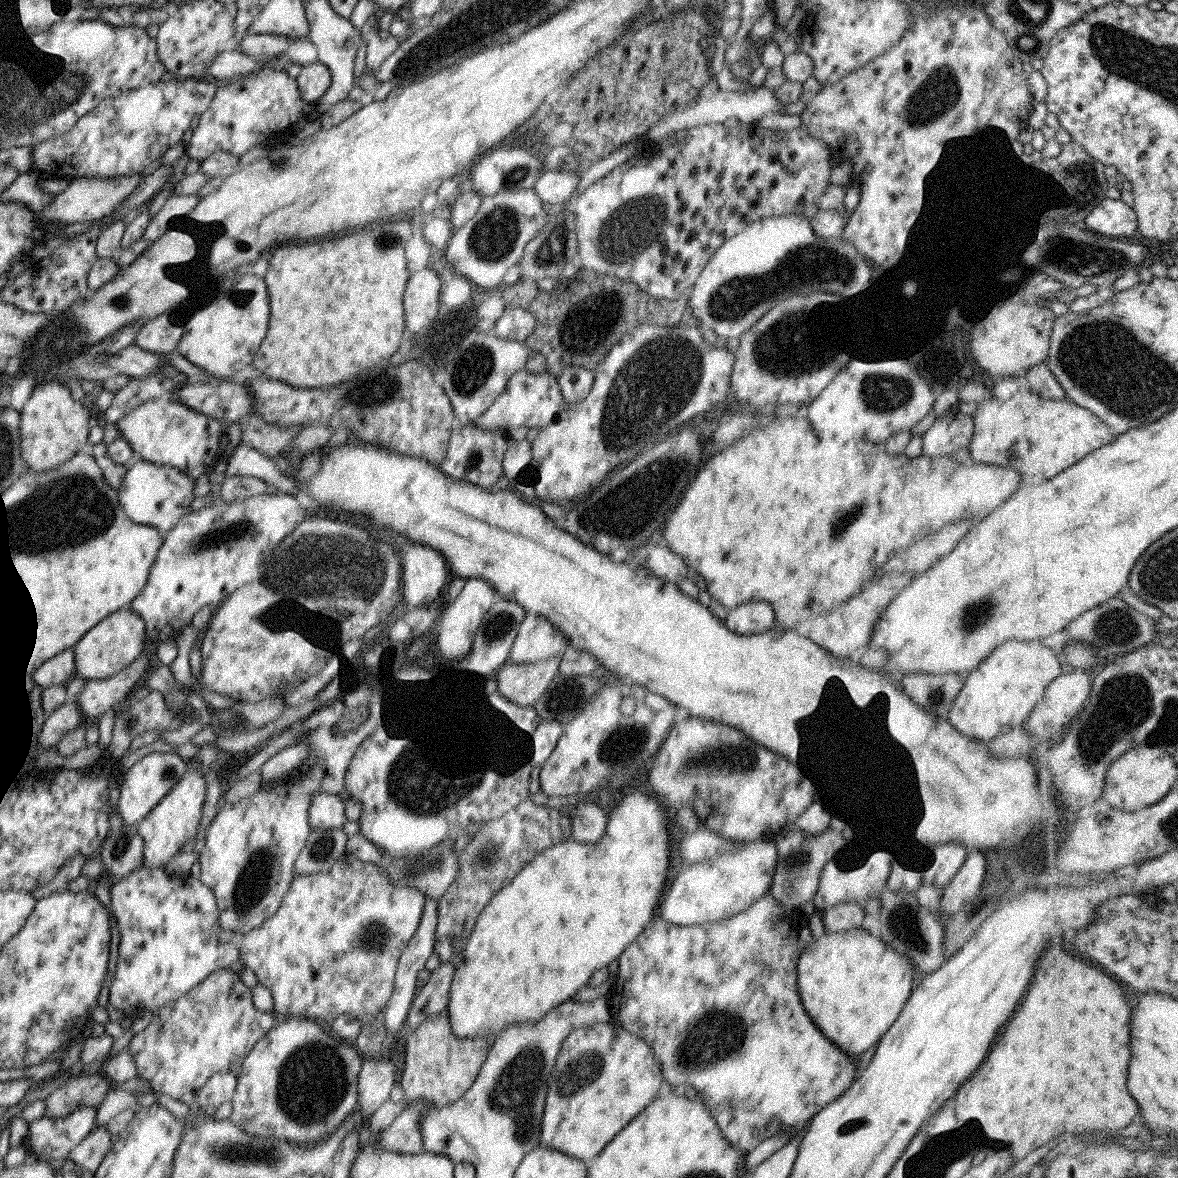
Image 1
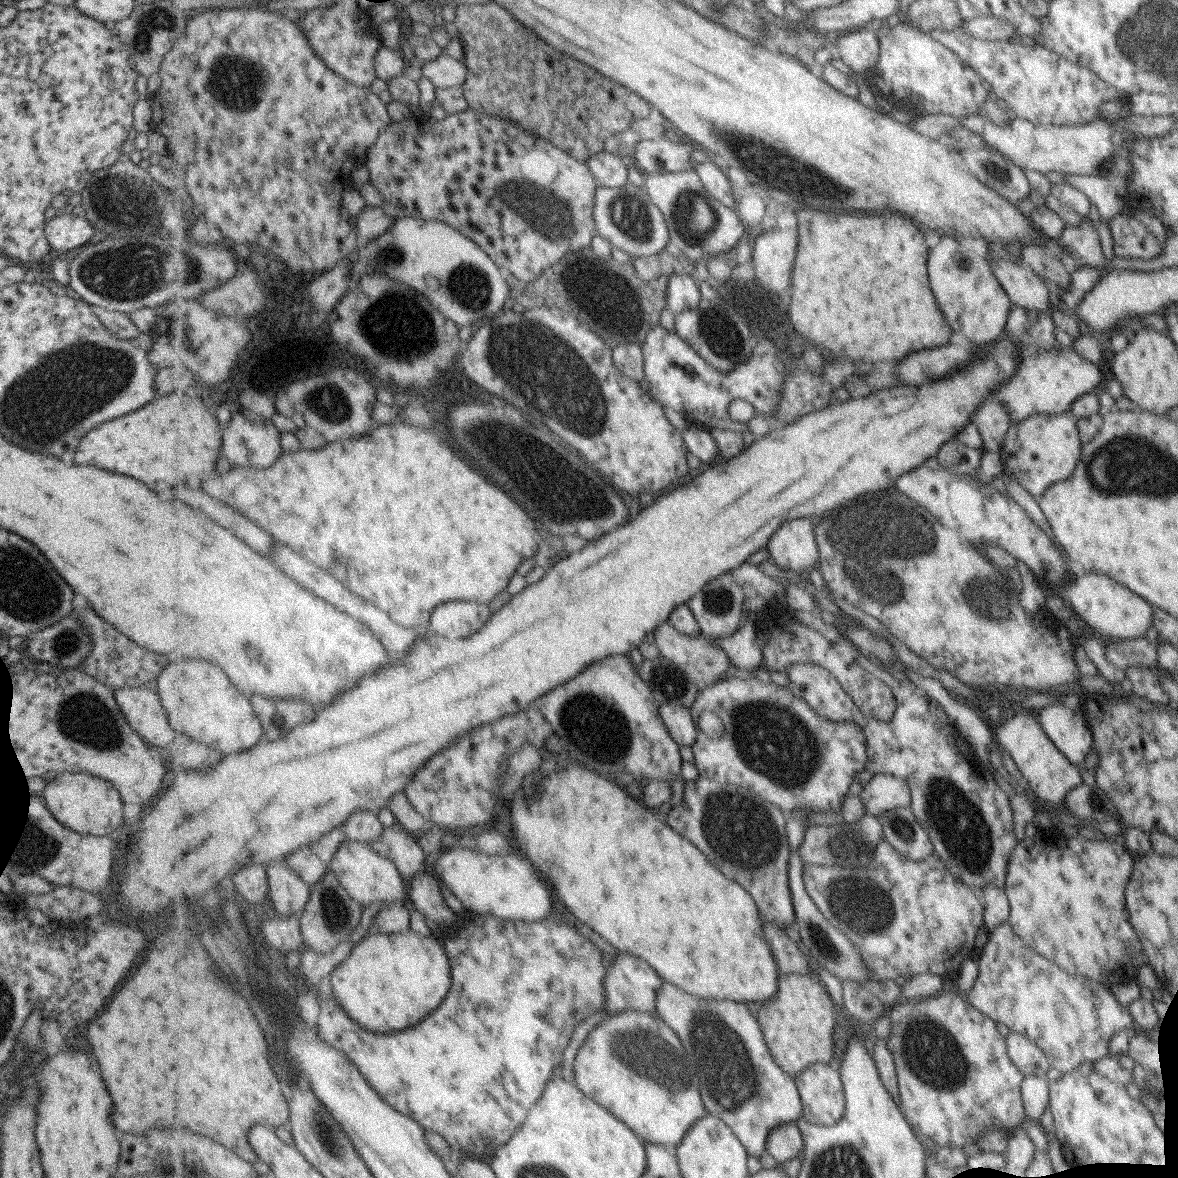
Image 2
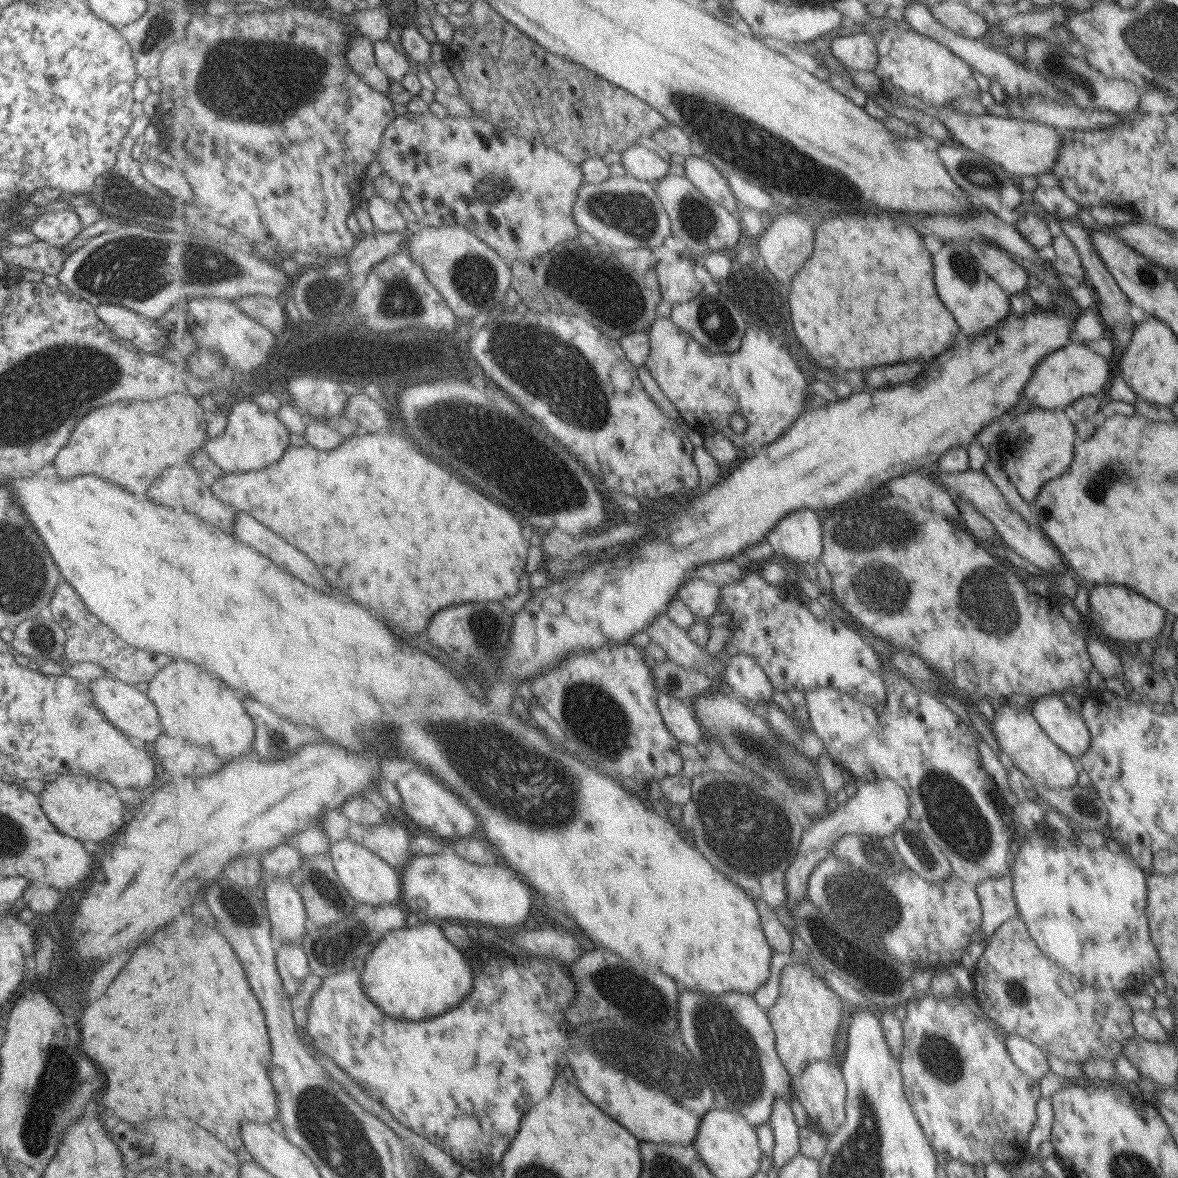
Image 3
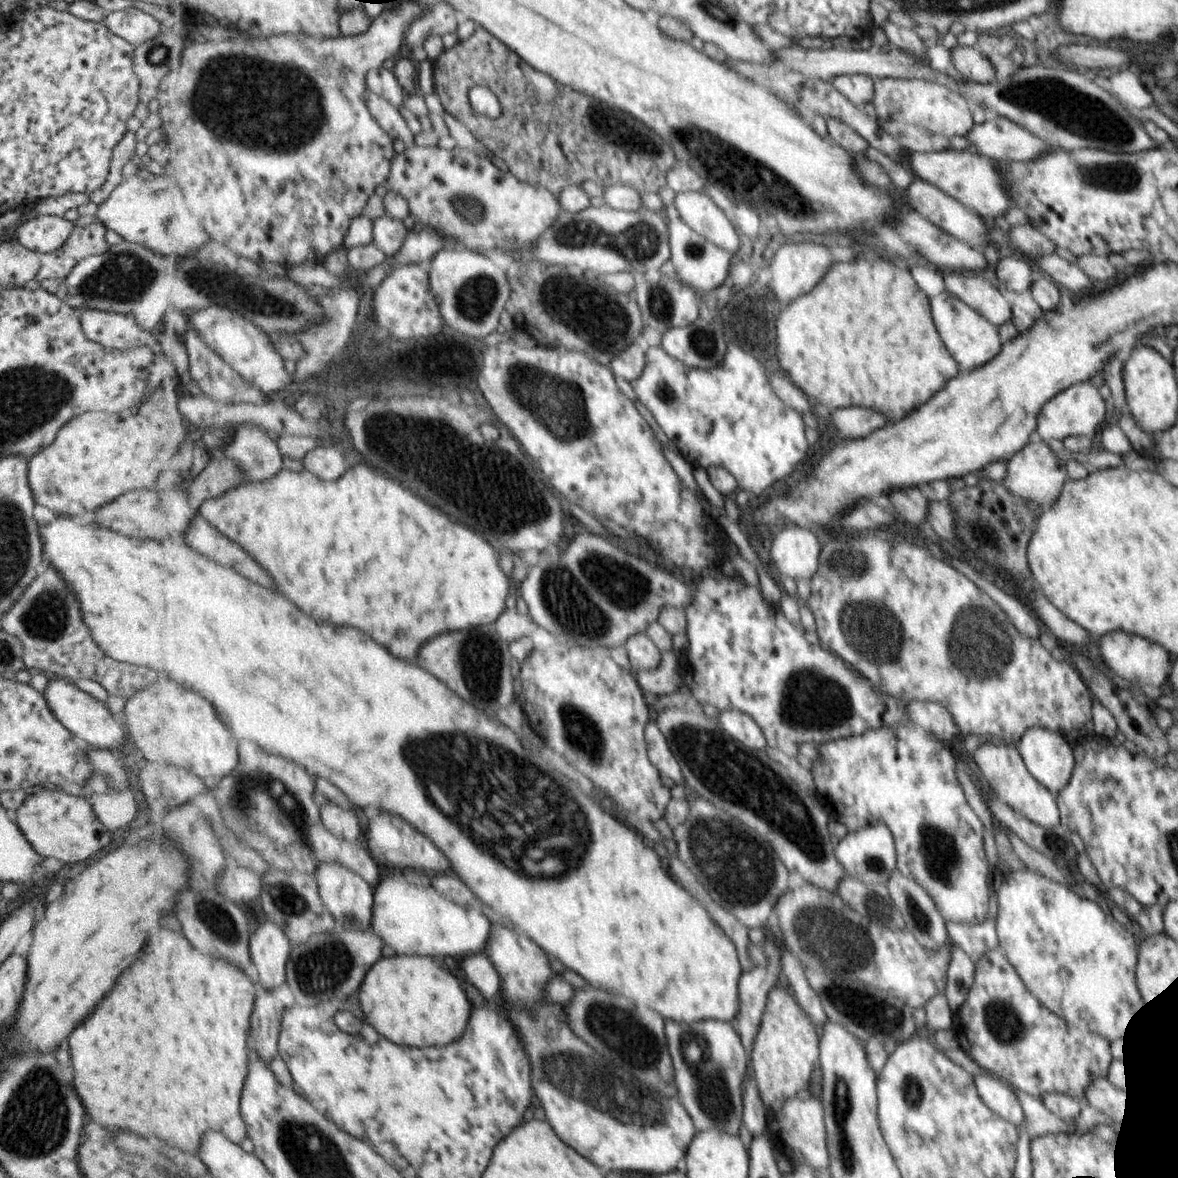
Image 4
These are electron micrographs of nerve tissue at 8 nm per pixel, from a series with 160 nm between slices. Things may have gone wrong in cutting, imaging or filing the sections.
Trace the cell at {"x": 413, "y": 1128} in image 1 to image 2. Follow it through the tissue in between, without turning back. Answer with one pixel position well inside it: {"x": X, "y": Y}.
{"x": 820, "y": 1086}

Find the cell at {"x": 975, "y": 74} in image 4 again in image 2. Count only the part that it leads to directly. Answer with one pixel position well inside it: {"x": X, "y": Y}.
{"x": 936, "y": 12}

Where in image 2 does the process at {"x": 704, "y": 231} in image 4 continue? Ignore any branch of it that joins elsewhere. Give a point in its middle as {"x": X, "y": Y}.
{"x": 714, "y": 176}

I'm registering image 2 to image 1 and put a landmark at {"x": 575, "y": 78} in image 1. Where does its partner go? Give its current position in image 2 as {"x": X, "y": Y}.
{"x": 604, "y": 64}

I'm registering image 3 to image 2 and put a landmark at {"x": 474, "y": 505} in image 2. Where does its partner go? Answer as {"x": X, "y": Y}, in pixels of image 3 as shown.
{"x": 474, "y": 505}

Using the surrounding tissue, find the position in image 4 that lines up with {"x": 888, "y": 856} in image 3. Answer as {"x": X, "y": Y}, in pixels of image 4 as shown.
{"x": 866, "y": 891}

